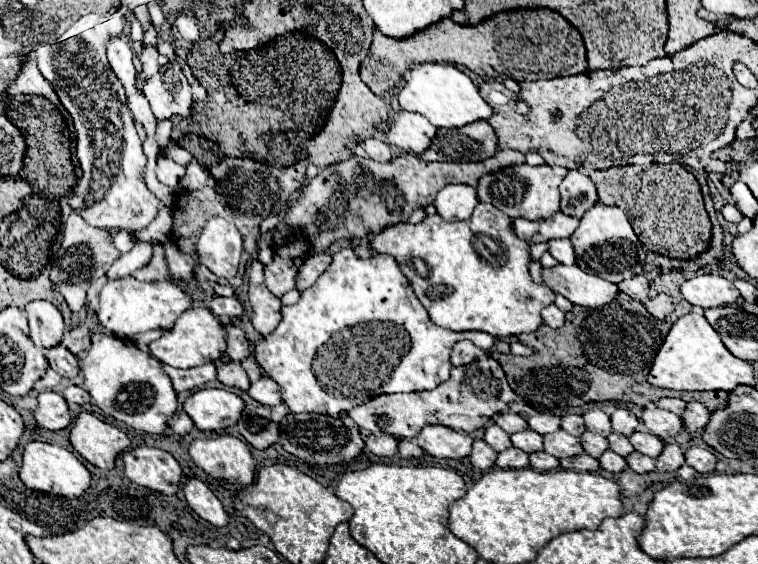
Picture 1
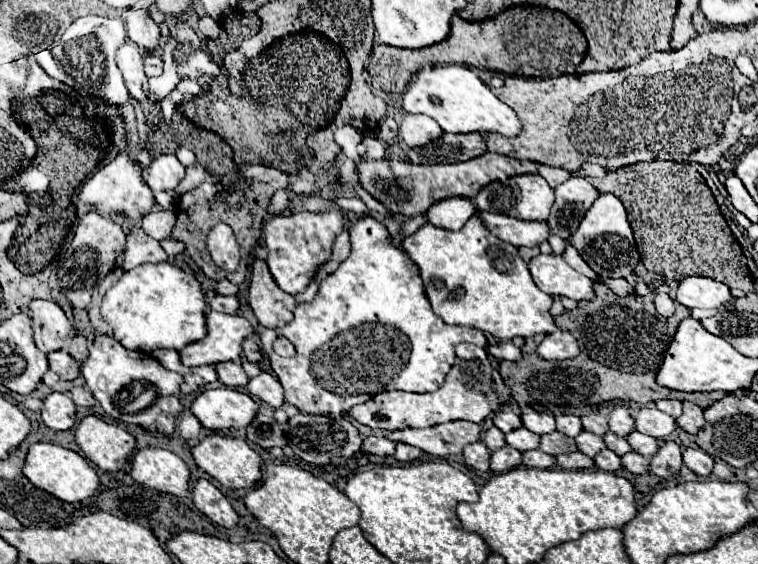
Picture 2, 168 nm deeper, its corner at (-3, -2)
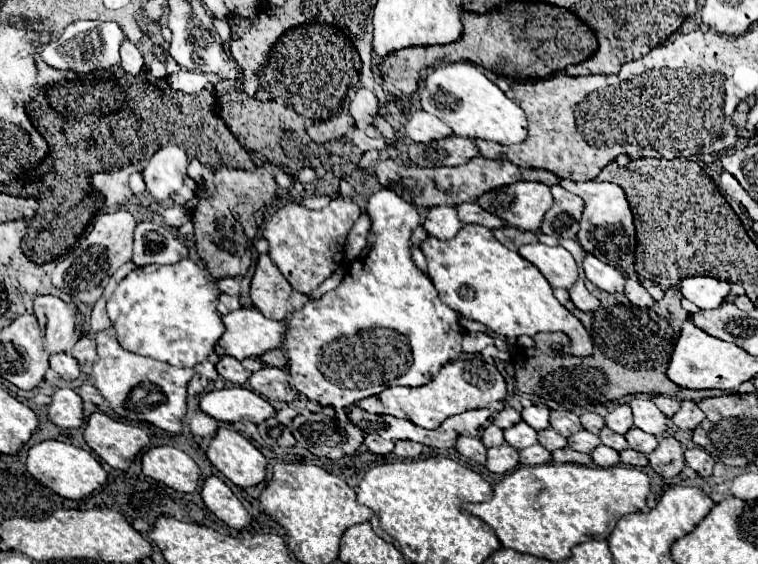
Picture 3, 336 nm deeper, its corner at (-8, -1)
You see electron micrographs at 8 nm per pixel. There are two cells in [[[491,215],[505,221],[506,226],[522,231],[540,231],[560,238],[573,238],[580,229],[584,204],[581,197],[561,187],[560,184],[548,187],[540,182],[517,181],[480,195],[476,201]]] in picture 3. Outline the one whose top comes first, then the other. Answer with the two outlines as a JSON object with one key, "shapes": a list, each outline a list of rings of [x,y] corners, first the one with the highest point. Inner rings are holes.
{"shapes":[[[[517,181],[504,185],[480,195],[476,201],[480,207],[491,215],[505,221],[506,226],[516,227],[522,231],[540,231],[540,225],[546,211],[552,207],[550,187],[540,182]]],[[[560,184],[551,186],[550,191],[552,207],[543,217],[541,232],[559,239],[576,237],[584,209],[583,199],[563,189]]]]}

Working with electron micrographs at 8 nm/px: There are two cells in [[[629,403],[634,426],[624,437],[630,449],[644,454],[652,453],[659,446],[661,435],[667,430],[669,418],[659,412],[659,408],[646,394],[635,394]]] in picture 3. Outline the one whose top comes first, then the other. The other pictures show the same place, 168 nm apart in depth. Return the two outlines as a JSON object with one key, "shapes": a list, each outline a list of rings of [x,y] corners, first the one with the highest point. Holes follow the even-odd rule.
{"shapes":[[[[635,394],[629,403],[632,409],[634,427],[638,427],[645,433],[661,438],[667,430],[669,418],[659,412],[659,408],[646,394]]],[[[631,427],[624,435],[630,449],[644,454],[652,453],[659,446],[659,438],[645,433],[638,427]]]]}

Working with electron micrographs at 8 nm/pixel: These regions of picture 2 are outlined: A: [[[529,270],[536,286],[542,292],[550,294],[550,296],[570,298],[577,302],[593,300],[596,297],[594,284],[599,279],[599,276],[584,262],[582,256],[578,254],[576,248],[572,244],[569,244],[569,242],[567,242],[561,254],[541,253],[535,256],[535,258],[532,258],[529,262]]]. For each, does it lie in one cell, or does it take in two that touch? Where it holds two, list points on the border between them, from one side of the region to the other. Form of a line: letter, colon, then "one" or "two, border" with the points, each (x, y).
A: two, border (561, 254), (578, 272), (584, 273), (594, 281)

